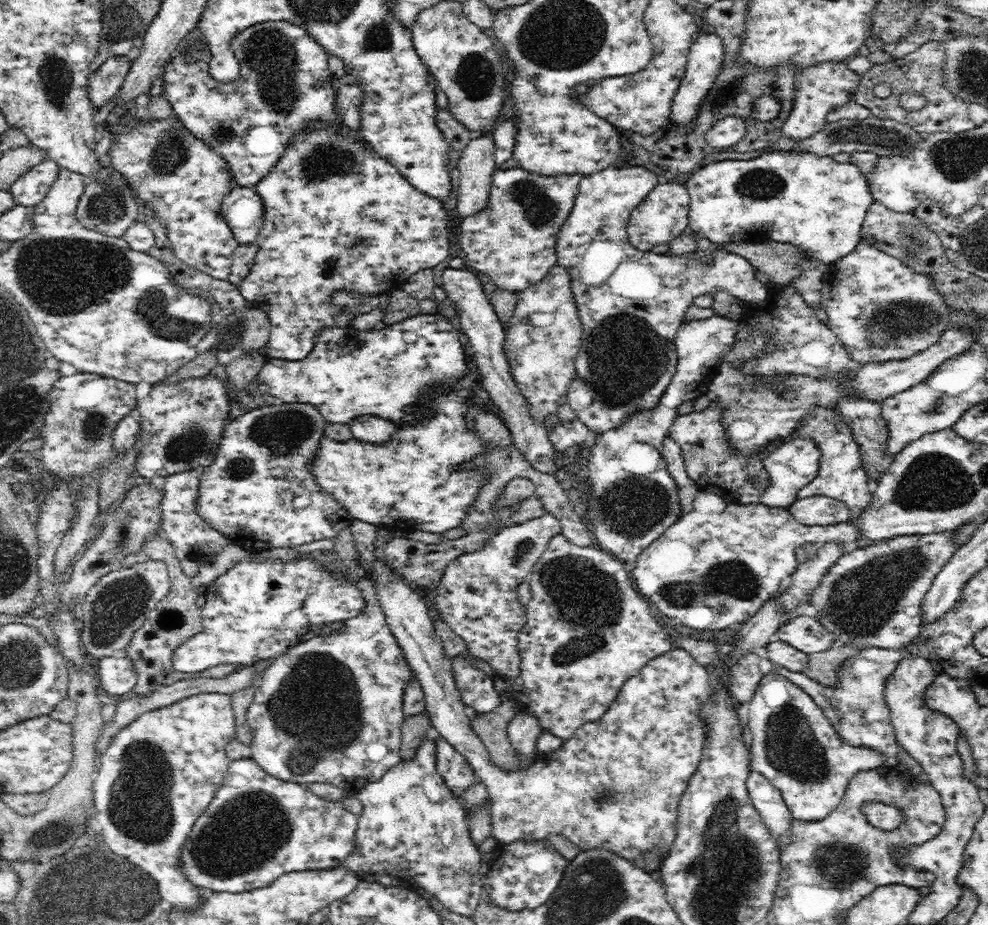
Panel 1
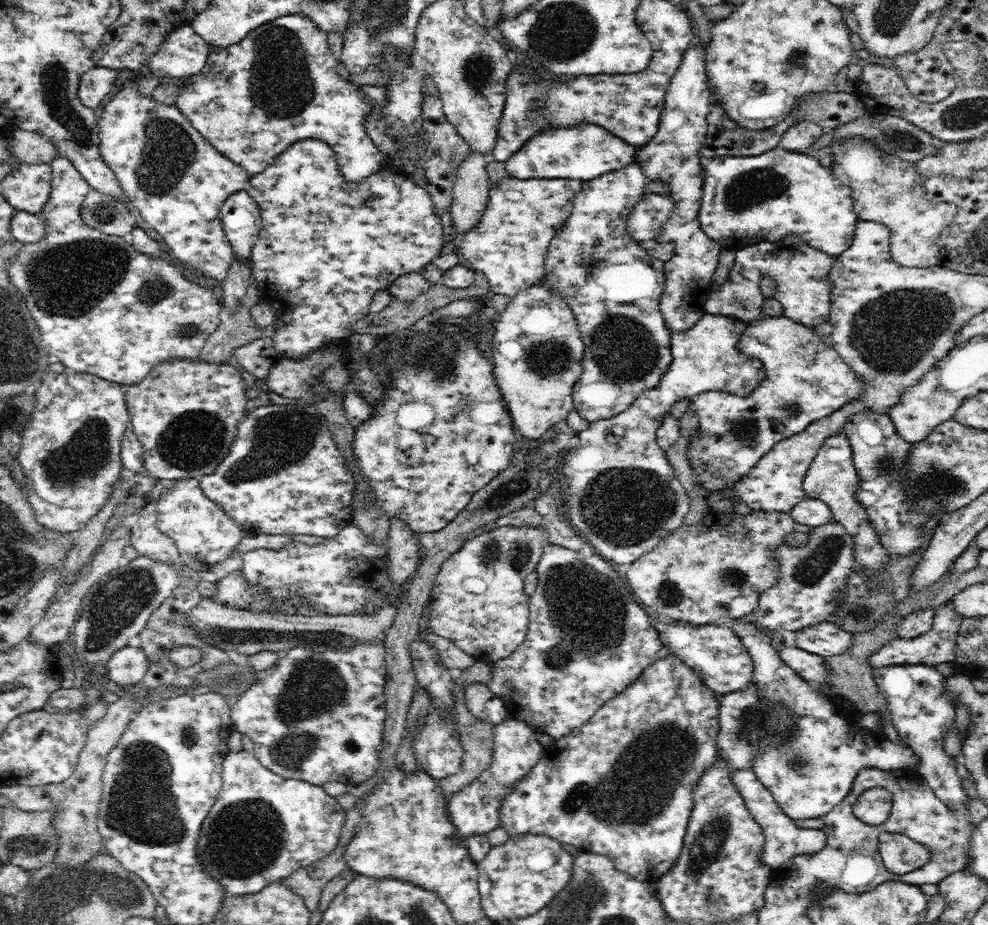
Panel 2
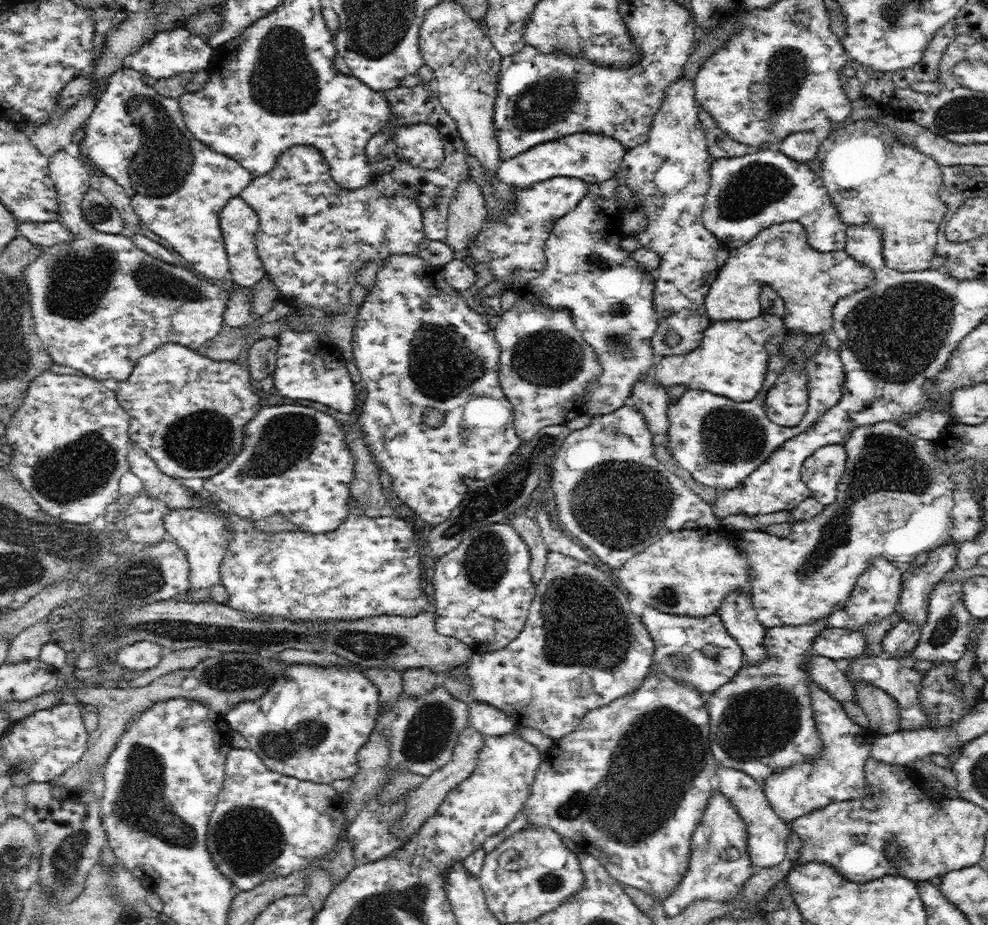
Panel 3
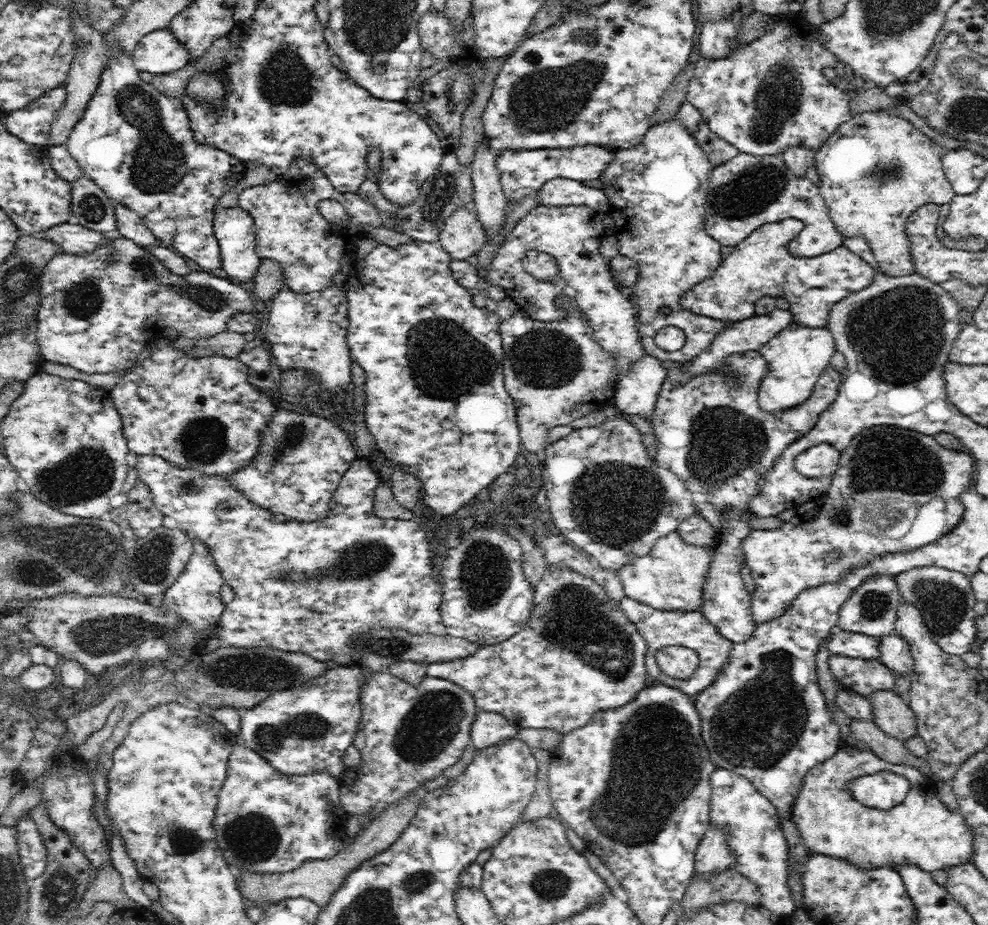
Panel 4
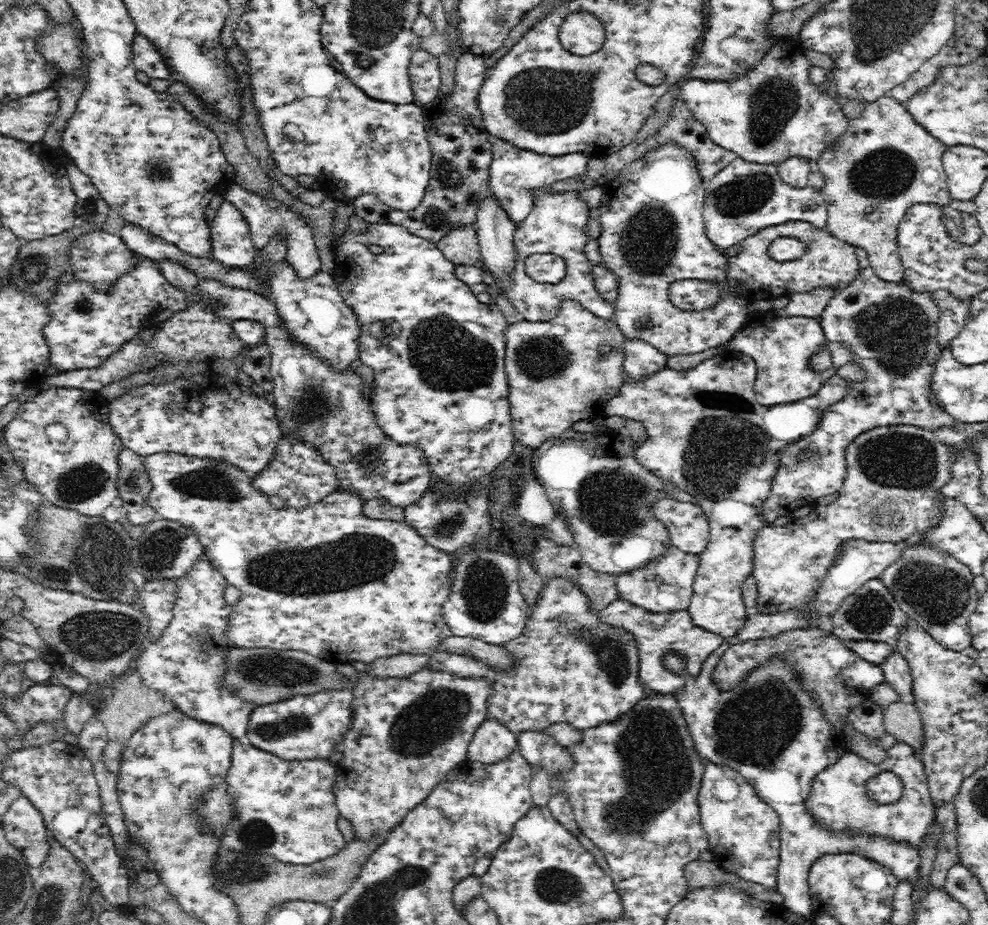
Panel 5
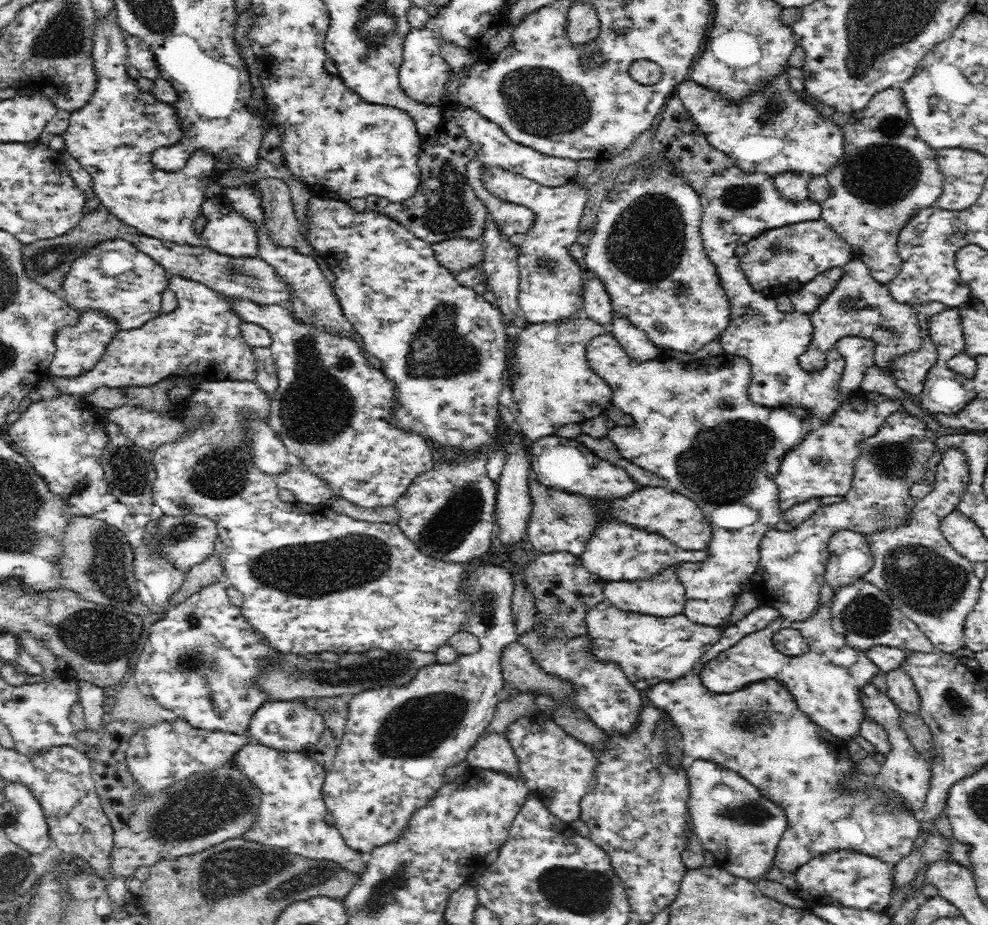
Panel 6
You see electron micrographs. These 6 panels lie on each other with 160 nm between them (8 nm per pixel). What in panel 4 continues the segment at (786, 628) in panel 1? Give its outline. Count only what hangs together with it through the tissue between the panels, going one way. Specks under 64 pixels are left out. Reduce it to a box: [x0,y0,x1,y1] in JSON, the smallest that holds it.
[825,630,880,660]

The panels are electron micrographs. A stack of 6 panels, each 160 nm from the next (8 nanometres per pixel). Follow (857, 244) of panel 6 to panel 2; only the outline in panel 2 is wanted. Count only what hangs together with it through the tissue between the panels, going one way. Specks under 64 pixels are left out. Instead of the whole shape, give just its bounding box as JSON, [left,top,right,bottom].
[831,136,957,271]

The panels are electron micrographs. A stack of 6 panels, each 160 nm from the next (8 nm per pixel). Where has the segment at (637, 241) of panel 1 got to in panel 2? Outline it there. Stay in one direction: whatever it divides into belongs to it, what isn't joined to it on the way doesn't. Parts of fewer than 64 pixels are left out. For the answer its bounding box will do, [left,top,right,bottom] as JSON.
[627,193,674,241]

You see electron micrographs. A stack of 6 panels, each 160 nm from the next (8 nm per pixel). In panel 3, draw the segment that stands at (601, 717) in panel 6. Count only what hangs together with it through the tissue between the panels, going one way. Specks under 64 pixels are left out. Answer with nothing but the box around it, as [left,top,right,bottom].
[445,552,654,740]

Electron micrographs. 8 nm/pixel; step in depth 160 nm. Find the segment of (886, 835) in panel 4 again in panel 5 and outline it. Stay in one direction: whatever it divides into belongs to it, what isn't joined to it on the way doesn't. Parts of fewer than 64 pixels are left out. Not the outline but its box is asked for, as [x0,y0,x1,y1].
[806,741,941,848]

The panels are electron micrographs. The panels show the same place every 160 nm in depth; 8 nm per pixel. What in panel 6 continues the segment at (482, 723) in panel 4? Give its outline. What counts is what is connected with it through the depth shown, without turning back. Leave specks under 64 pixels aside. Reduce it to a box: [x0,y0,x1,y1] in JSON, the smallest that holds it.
[467,733,523,780]

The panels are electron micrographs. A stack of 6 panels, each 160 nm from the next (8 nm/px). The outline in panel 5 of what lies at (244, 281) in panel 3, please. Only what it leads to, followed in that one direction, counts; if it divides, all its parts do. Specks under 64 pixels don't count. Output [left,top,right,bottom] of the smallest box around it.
[209,201,258,268]

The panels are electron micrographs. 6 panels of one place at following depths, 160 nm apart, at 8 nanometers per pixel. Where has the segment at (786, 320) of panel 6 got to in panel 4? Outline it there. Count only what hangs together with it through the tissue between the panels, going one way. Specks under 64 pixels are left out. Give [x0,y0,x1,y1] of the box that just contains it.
[705,152,843,411]

